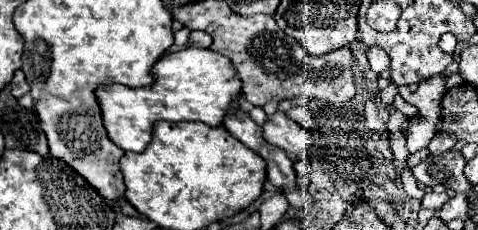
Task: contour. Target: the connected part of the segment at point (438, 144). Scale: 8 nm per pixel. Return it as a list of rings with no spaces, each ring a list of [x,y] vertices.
[[[439,131],[439,133],[433,137],[433,141],[429,143],[429,151],[431,151],[431,153],[443,153],[443,151],[451,149],[455,143],[457,143],[457,139],[455,139],[453,133]]]

